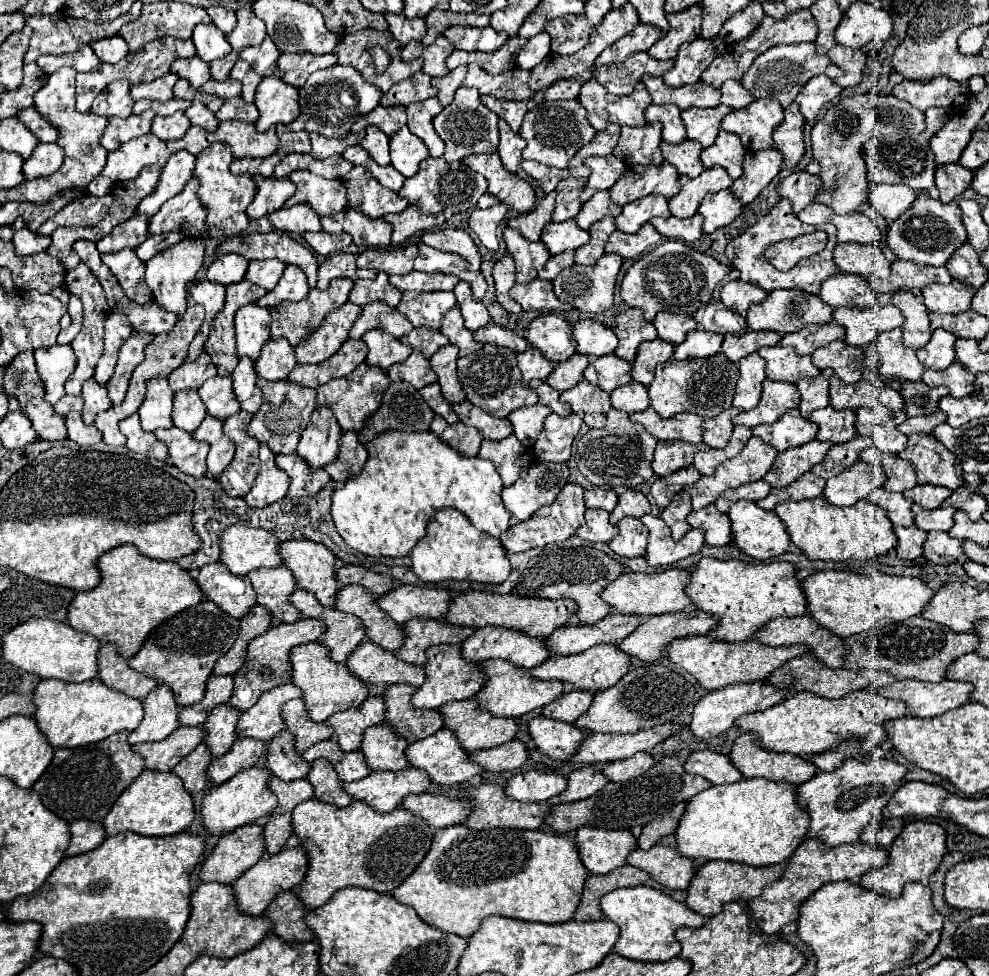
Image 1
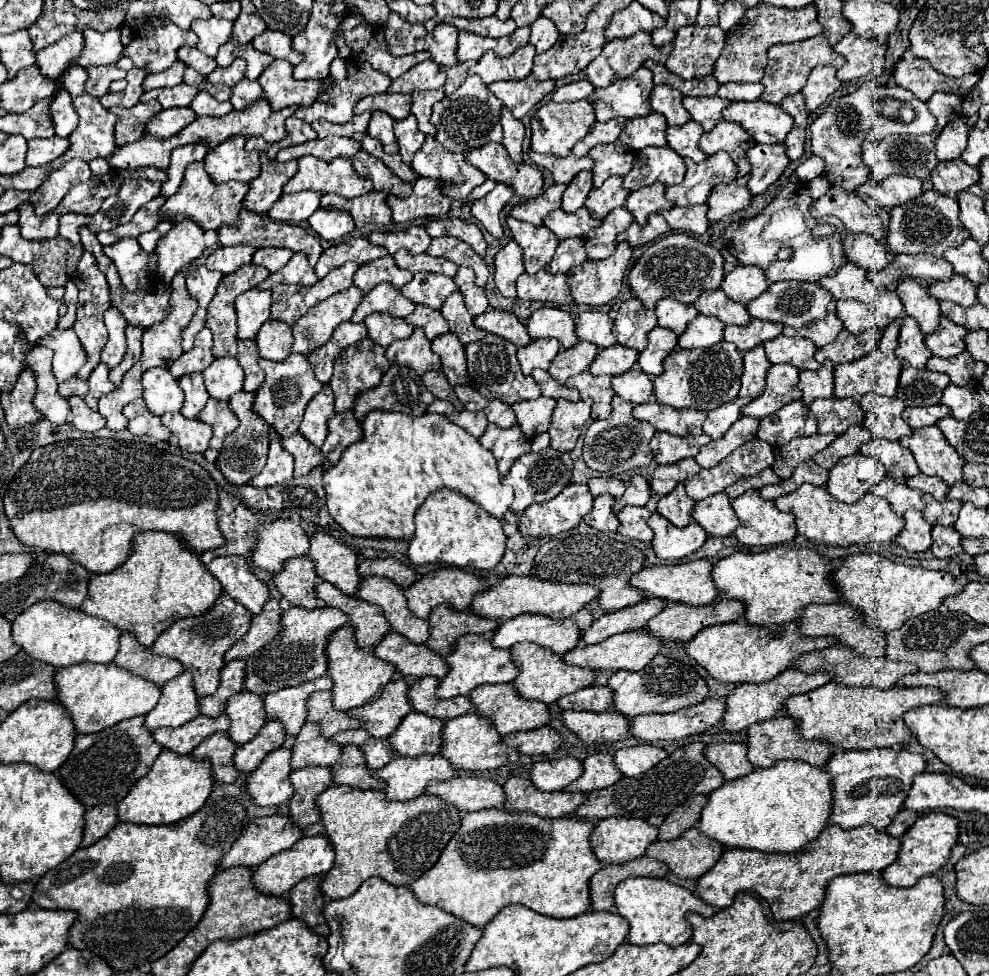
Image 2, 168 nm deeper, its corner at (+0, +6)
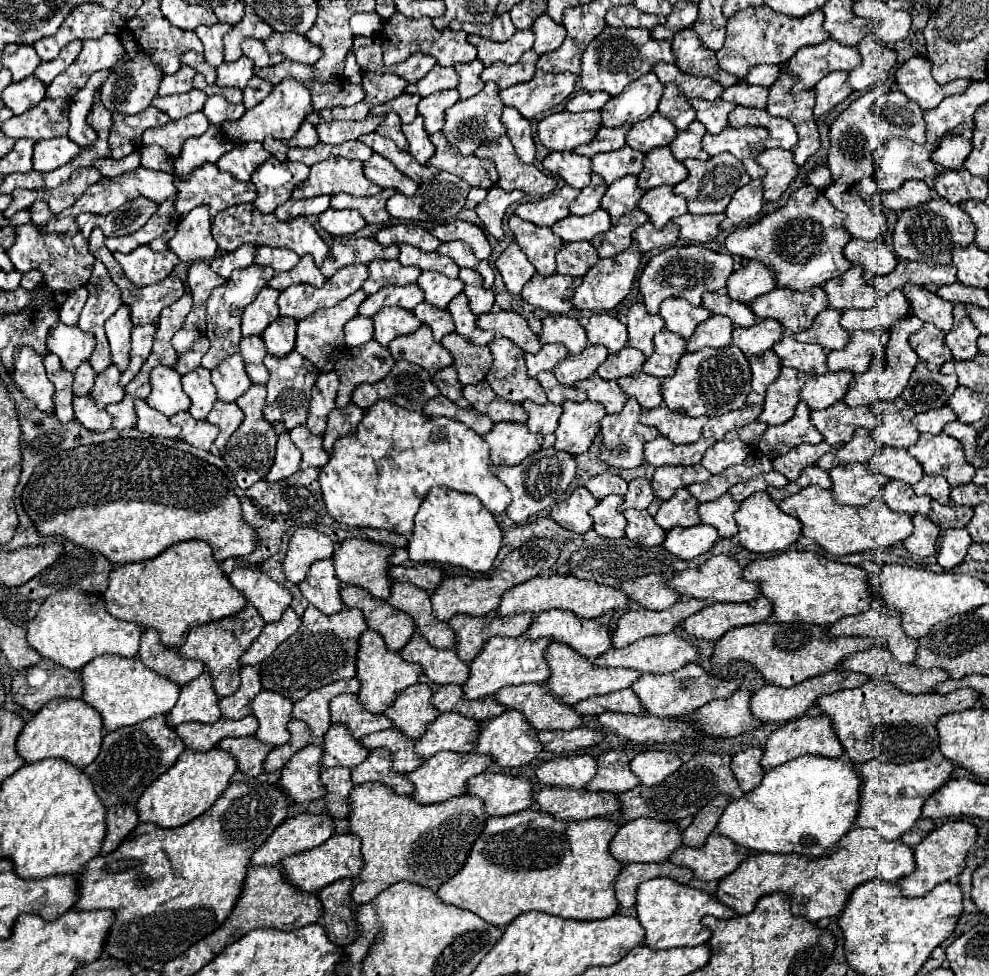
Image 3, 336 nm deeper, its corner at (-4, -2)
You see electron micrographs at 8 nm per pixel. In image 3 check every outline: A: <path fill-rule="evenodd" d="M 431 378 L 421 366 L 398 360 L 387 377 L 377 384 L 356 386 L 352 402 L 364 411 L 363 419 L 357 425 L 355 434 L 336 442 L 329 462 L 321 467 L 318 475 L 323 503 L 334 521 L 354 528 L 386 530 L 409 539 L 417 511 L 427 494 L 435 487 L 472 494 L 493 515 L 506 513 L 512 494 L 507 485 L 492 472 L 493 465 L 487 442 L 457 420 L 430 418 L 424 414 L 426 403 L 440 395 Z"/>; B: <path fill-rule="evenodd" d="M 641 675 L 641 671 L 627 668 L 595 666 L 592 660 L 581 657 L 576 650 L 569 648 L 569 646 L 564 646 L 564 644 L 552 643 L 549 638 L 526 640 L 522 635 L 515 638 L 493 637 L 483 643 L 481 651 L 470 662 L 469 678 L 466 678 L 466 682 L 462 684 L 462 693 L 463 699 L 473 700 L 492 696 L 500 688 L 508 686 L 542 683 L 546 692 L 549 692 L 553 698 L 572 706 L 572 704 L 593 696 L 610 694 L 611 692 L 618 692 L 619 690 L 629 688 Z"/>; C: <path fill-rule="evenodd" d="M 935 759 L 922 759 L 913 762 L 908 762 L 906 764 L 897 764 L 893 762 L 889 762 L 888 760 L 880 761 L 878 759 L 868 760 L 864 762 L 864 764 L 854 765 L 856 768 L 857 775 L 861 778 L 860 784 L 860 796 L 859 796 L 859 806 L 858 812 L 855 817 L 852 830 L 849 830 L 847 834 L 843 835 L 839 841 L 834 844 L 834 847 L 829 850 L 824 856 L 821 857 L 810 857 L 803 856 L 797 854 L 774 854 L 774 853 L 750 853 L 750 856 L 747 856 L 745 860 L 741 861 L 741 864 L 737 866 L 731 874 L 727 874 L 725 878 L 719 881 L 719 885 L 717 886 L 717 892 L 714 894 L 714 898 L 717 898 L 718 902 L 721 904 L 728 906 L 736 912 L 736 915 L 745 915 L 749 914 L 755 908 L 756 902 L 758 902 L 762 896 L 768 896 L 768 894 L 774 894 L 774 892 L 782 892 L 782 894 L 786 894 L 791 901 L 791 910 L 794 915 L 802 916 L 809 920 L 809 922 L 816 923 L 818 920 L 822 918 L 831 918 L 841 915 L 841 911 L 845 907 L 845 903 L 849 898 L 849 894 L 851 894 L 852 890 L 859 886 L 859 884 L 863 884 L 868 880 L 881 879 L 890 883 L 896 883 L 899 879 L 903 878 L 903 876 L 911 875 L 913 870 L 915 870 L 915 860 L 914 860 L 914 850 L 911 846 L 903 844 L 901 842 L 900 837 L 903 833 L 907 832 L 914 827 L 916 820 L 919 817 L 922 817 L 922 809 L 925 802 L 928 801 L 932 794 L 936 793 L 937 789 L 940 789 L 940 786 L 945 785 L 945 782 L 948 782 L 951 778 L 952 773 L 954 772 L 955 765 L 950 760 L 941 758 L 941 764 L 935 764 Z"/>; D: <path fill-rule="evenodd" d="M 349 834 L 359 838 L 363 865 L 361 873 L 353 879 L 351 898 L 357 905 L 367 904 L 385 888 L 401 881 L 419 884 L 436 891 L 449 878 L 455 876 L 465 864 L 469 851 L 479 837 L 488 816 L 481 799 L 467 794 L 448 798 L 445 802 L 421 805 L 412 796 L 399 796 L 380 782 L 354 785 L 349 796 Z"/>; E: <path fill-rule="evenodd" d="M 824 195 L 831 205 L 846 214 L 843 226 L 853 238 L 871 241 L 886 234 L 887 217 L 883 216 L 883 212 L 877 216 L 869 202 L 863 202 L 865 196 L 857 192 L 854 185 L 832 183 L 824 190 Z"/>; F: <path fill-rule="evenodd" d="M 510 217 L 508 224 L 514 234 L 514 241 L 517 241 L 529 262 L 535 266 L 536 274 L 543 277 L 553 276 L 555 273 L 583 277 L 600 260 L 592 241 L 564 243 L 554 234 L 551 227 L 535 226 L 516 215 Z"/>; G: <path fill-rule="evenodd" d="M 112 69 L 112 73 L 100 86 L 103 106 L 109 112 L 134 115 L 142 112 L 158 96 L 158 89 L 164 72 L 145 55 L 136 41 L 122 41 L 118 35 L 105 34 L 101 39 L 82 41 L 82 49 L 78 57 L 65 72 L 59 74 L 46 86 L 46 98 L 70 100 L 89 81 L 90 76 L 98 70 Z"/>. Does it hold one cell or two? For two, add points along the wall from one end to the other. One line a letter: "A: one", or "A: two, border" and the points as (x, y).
A: two, border (363, 410), (380, 399), (387, 399), (404, 409), (423, 413)
B: two, border (551, 642), (543, 652), (549, 673), (541, 682)
C: two, border (853, 827), (873, 827), (887, 840), (899, 839)
D: one
E: one
F: two, border (563, 242), (555, 257), (556, 272)
G: two, border (122, 41), (126, 52), (125, 56), (112, 68)

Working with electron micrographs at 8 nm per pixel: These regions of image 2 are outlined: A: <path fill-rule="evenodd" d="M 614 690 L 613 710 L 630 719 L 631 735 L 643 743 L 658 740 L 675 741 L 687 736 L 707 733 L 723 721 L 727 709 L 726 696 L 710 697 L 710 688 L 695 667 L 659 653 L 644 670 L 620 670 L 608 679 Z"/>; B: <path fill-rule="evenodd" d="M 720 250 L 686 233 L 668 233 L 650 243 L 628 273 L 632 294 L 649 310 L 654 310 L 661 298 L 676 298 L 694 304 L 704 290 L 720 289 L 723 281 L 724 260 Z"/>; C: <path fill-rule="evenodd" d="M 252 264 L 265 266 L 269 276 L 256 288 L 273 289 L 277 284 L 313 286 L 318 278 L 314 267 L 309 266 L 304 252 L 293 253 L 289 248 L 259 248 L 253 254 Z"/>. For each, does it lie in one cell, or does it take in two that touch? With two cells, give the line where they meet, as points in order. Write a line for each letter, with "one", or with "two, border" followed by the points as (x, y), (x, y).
A: two, border (709, 697), (670, 712), (639, 714), (634, 715), (630, 719)
B: one
C: two, border (294, 253), (281, 267), (269, 273)

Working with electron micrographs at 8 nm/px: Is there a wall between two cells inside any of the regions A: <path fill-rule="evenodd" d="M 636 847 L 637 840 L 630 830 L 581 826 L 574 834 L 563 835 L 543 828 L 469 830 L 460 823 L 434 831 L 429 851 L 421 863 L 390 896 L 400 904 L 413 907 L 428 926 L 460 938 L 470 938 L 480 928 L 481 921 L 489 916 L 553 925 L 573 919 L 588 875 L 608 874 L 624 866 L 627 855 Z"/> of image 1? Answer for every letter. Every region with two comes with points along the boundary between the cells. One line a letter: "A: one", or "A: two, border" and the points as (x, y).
A: two, border (573, 834), (578, 858), (588, 874)

